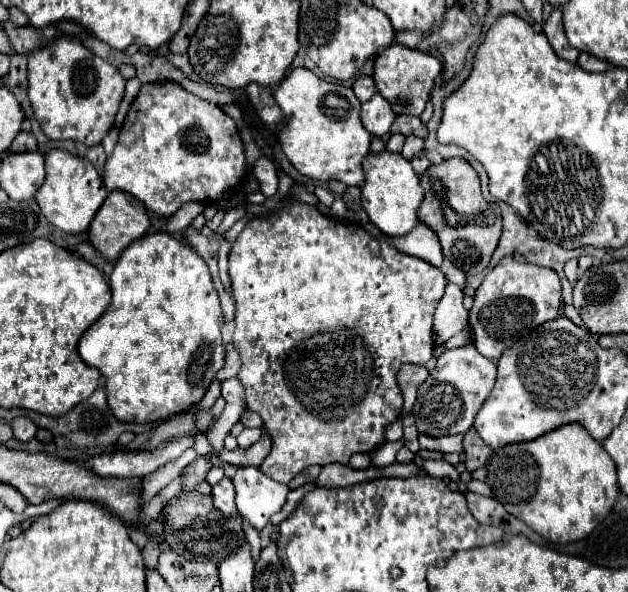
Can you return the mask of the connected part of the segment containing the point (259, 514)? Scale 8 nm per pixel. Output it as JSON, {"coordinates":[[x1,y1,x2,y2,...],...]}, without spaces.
{"coordinates":[[239,467,233,485,237,489,237,509,241,517,259,531,269,523,269,517,283,507,289,493,287,485,273,481,259,467]]}

